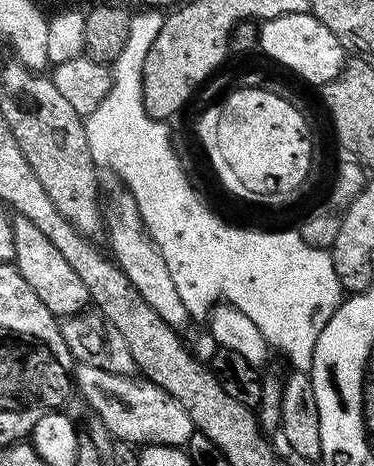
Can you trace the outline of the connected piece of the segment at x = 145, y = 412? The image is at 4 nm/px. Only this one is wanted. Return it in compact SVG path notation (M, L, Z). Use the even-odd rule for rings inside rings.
M77 364L75 388L79 396L81 392L96 419L103 422L114 441L130 446L166 444L179 448L188 445L195 431L189 409L179 406L179 402L175 402L167 390L155 386L150 380L111 374L99 366Z

